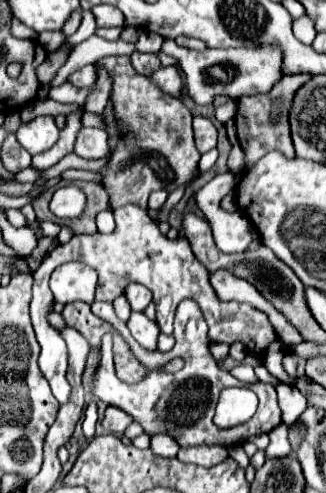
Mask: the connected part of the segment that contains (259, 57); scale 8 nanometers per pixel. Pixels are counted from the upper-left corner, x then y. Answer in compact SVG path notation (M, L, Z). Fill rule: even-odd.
M164 40L162 48L164 54L176 58L178 68L184 76L184 88L188 98L194 100L198 106L210 106L218 96L226 98L240 98L250 94L268 92L274 82L280 78L282 54L278 48L272 46L258 46L258 48L236 48L236 50L204 50L196 52L190 48L178 46L174 40Z

